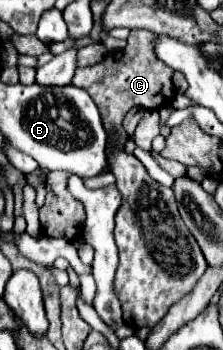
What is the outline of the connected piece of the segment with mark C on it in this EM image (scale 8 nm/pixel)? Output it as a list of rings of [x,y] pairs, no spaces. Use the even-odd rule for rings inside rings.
[[[132,30],[128,36],[128,46],[120,52],[108,52],[98,64],[78,68],[72,84],[88,90],[96,106],[100,108],[104,128],[106,130],[116,130],[120,134],[120,142],[126,142],[126,132],[122,130],[122,118],[124,114],[136,106],[136,108],[146,108],[146,110],[158,110],[164,106],[170,106],[176,90],[172,84],[174,70],[160,62],[154,52],[156,44],[156,34],[148,30]]]

